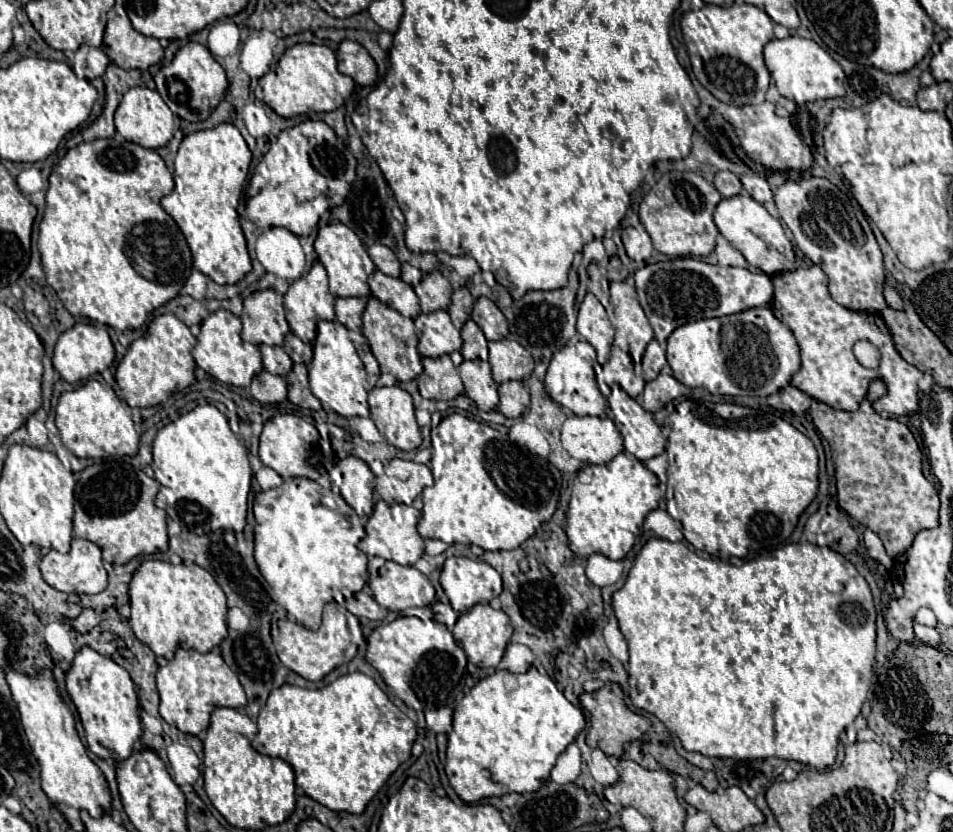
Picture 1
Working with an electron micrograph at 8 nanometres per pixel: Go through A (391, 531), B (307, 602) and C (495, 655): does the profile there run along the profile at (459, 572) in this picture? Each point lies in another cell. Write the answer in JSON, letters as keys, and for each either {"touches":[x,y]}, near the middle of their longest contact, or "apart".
{"A":"apart","B":"apart","C":{"touches":[473,606]}}

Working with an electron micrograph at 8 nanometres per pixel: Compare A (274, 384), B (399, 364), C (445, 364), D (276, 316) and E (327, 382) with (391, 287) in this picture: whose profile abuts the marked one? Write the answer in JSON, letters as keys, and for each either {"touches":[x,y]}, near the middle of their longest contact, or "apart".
{"A":"apart","B":{"touches":[391,307]},"C":"apart","D":"apart","E":"apart"}

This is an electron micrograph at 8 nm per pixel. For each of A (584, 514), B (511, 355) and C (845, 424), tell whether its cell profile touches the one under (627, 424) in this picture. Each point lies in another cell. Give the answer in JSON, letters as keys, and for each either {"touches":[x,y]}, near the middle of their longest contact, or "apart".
{"A":{"touches":[633,456]},"B":"apart","C":"apart"}

